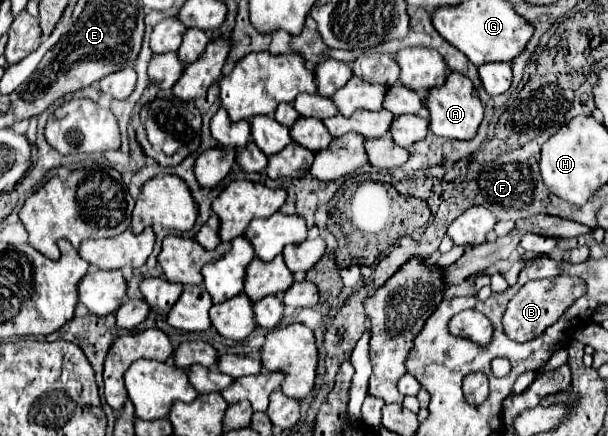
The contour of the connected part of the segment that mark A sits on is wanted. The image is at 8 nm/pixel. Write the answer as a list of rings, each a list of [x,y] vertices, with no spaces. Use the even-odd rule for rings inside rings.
[[[449,73],[445,85],[431,89],[425,107],[429,109],[429,129],[445,139],[457,139],[457,141],[469,141],[477,135],[477,129],[483,121],[483,105],[481,99],[475,95],[473,83],[469,77],[459,73]]]

